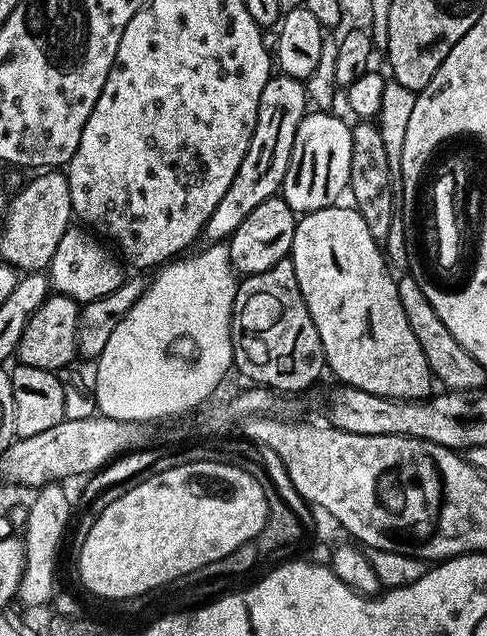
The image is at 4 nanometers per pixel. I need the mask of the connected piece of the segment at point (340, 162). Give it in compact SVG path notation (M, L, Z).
M311 110L296 129L288 173L284 173L280 192L280 198L295 213L335 206L341 200L338 198L347 194L352 169L351 124L334 114L330 111Z

